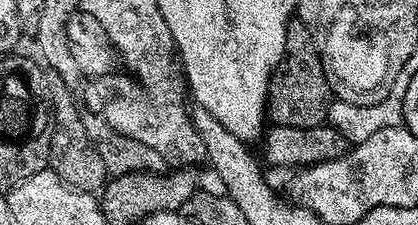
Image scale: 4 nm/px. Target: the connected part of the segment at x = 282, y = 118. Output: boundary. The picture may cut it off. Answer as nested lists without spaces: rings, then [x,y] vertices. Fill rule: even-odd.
[[[293,18],[286,30],[286,55],[276,65],[268,82],[268,106],[266,116],[273,125],[281,124],[291,128],[309,128],[325,123],[328,118],[330,89],[328,79],[322,70],[320,55],[312,43],[312,35],[300,19]]]

